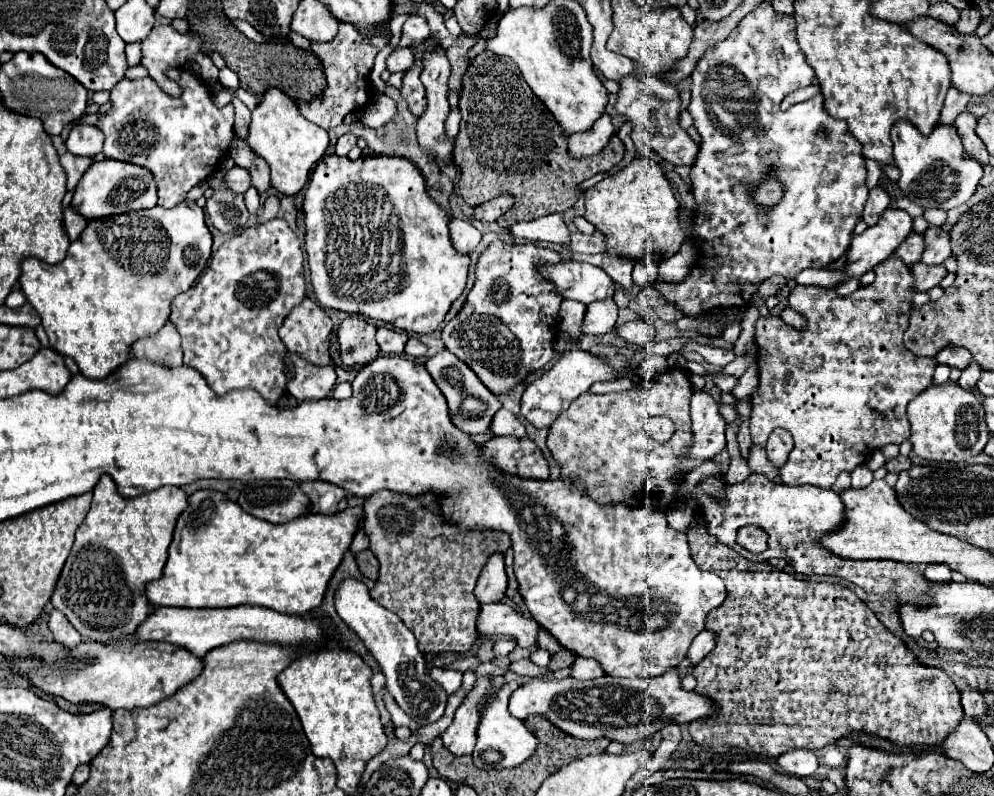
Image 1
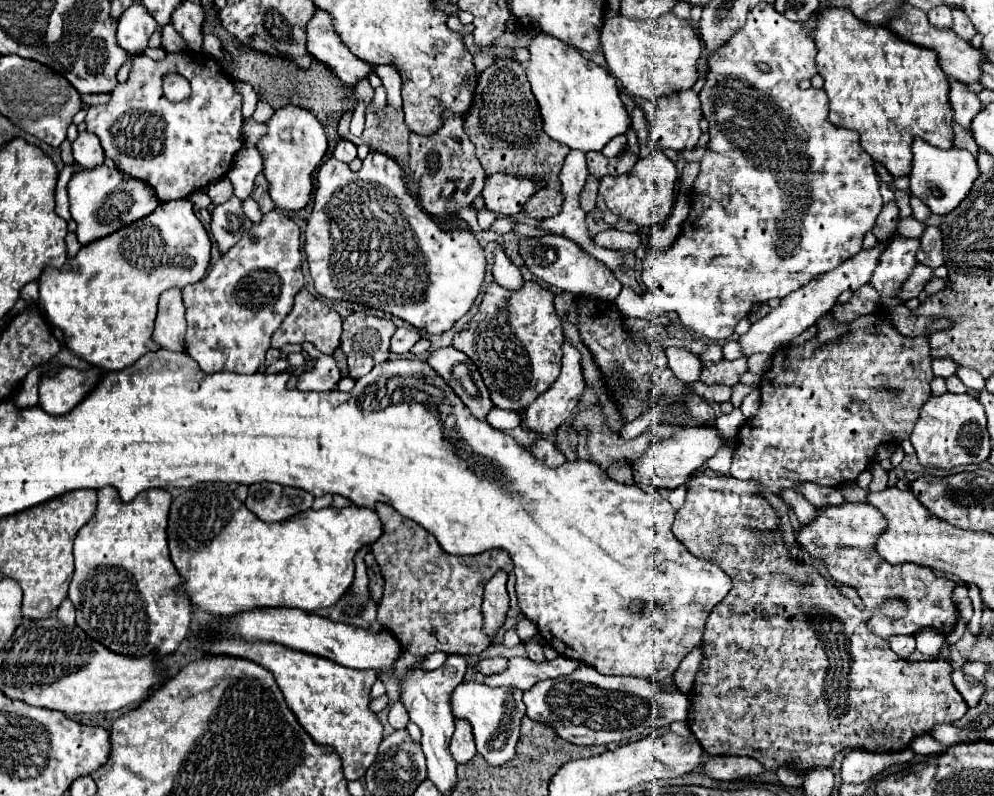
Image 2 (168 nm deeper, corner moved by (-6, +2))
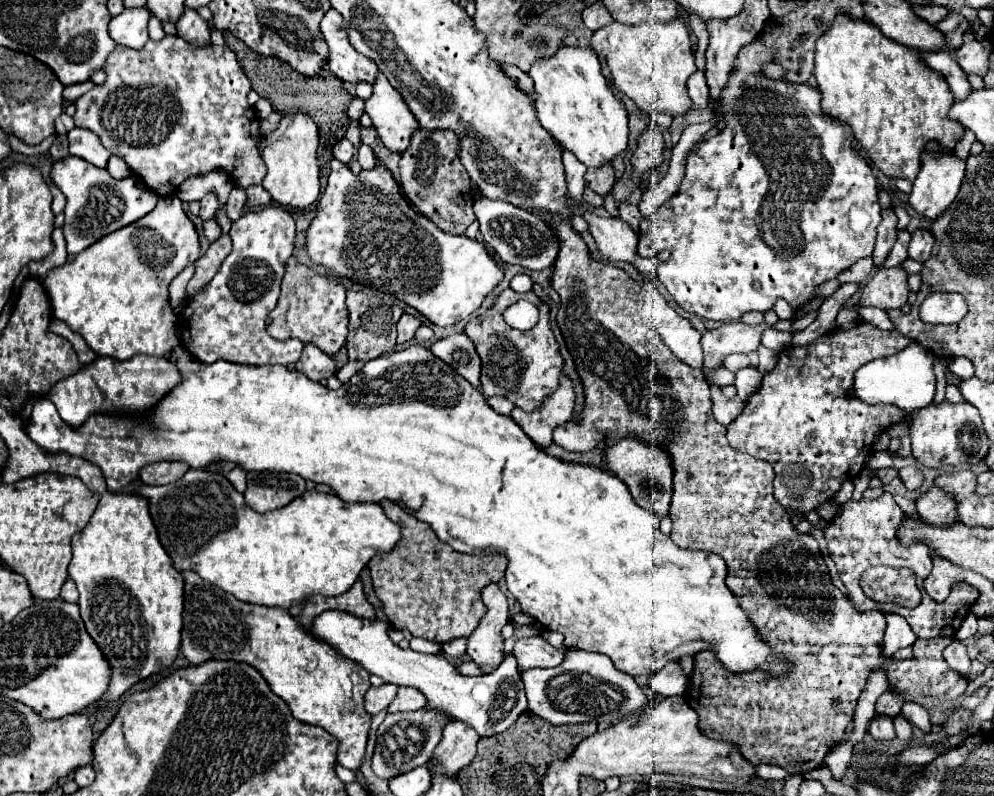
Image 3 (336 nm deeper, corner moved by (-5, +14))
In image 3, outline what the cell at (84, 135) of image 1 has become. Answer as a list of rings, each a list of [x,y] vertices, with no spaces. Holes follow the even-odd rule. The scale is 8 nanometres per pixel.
[[[73,128],[67,136],[69,136],[69,154],[71,156],[79,156],[97,168],[107,166],[107,160],[111,158],[111,154],[101,144],[101,140],[93,136],[93,132],[83,130],[83,128]]]

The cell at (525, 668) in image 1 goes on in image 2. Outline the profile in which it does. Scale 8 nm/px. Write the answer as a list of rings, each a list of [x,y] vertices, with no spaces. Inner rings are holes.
[[[488,658],[488,660],[480,660],[476,664],[476,670],[482,674],[496,674],[496,672],[506,670],[506,666],[508,666],[506,658]]]

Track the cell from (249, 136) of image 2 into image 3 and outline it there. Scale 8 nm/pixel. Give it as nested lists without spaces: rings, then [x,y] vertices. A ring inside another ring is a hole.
[[[271,112],[265,120],[261,120],[261,132],[265,132],[265,136],[267,136],[267,134],[271,134],[271,132],[275,132],[275,128],[277,128],[279,120],[281,120],[281,114]]]

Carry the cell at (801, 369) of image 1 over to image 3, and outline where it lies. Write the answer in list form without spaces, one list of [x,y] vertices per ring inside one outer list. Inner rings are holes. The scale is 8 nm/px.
[[[857,324],[849,332],[825,334],[807,346],[807,356],[803,358],[803,348],[789,348],[779,356],[777,366],[763,376],[759,390],[747,398],[743,412],[727,426],[727,438],[731,446],[739,452],[747,452],[753,458],[765,460],[775,470],[775,500],[789,510],[807,514],[817,510],[823,502],[833,500],[837,490],[845,480],[855,480],[867,464],[867,450],[875,438],[885,432],[897,420],[903,420],[903,412],[891,404],[865,404],[857,396],[849,398],[853,390],[853,372],[871,362],[873,358],[885,358],[907,344],[913,342],[899,332],[883,332],[871,324]]]

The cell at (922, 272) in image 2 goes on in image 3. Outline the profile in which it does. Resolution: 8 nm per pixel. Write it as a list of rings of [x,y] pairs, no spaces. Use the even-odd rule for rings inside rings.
[[[881,268],[863,286],[857,306],[875,306],[881,310],[891,310],[901,308],[907,298],[907,274],[901,268]]]

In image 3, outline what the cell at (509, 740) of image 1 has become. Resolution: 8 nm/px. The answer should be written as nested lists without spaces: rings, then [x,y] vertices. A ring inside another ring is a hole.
[[[335,610],[323,612],[313,622],[313,632],[339,654],[361,664],[369,674],[381,676],[385,682],[413,686],[420,690],[427,698],[427,708],[443,708],[453,718],[463,720],[467,726],[475,728],[479,736],[501,734],[519,718],[519,714],[527,710],[523,680],[511,656],[507,656],[503,664],[491,674],[473,678],[461,676],[457,674],[455,666],[451,666],[441,654],[419,654],[399,648],[389,640],[387,628],[389,624],[383,620],[361,620],[357,616]]]

